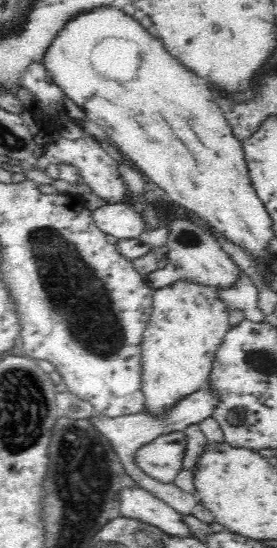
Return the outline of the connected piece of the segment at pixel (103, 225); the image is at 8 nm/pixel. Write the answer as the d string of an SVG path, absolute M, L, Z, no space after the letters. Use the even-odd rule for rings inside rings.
M131 200L118 204L93 202L92 215L102 232L118 239L135 238L148 229L142 213Z

